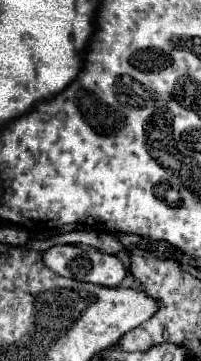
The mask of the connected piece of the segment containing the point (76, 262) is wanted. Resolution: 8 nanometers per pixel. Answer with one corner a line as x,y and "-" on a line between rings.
53,246
43,254
43,262
59,276
107,288
119,286
127,274
117,256
89,246

